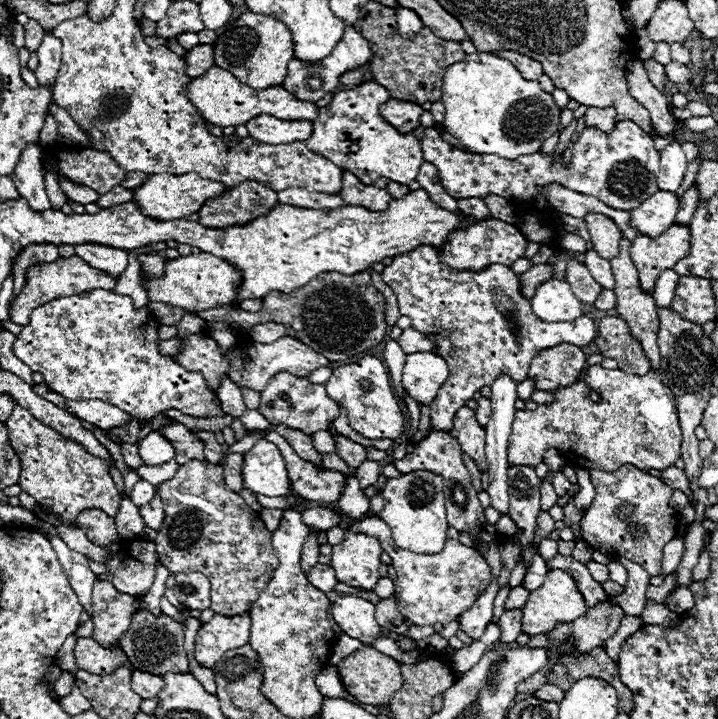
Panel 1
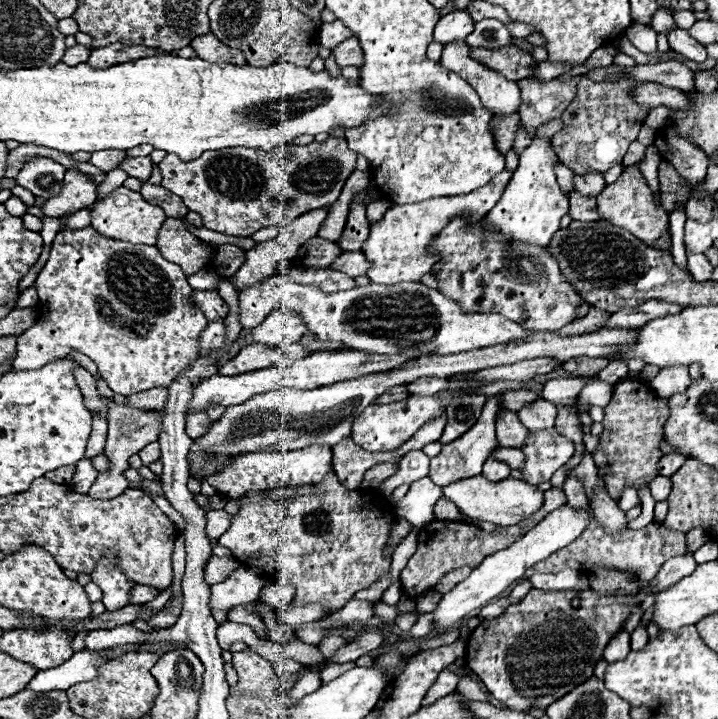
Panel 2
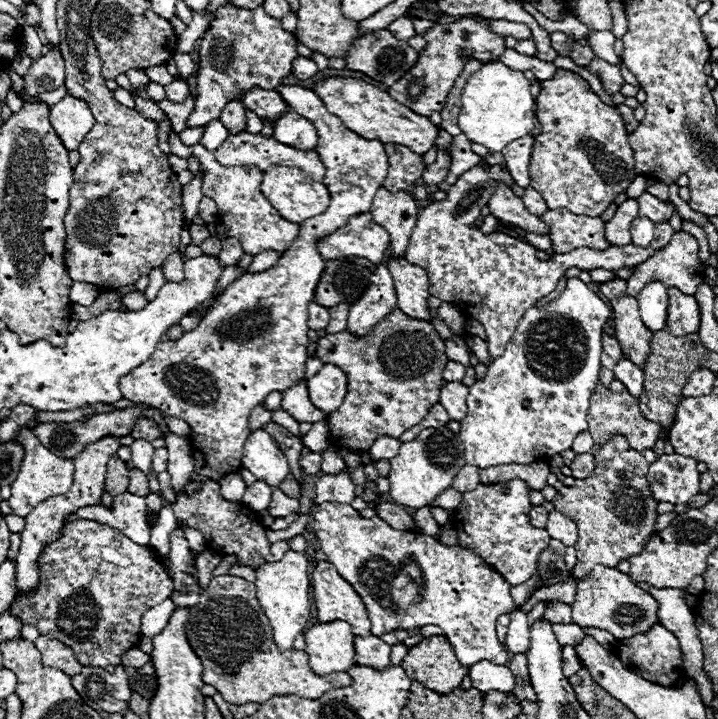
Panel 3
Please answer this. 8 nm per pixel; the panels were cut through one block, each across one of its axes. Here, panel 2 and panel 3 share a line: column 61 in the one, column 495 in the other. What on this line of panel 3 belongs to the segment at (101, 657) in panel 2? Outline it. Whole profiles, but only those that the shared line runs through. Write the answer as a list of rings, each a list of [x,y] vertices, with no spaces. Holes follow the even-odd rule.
[[[480,660],[476,664],[470,666],[468,672],[474,688],[478,688],[480,692],[488,692],[488,690],[500,690],[500,692],[512,692],[514,690],[514,674],[510,668],[506,666],[496,666],[488,660]]]

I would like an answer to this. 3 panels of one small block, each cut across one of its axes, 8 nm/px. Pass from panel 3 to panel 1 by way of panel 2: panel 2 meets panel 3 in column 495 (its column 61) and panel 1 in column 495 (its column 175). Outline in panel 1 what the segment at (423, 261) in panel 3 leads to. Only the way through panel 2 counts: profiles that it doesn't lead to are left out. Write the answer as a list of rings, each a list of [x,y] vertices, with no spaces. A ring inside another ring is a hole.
[[[418,246],[392,258],[382,280],[394,290],[400,314],[412,320],[412,328],[422,332],[436,346],[434,354],[440,354],[450,366],[450,376],[430,406],[434,430],[450,432],[456,410],[474,392],[492,386],[500,374],[522,382],[540,350],[558,344],[586,346],[596,338],[596,324],[588,316],[574,322],[542,322],[520,290],[520,274],[504,264],[490,264],[480,272],[454,270],[438,260],[436,248]]]

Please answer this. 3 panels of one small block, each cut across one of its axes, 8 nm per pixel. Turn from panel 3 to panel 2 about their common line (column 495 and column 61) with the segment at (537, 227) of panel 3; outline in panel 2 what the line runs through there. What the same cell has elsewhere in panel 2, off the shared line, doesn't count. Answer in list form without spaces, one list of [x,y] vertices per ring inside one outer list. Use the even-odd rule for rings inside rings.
[[[76,168],[66,170],[64,176],[64,188],[62,194],[56,198],[50,198],[44,206],[42,212],[52,218],[60,218],[66,214],[72,214],[76,210],[82,210],[90,206],[96,200],[96,184],[90,176],[82,174]]]

